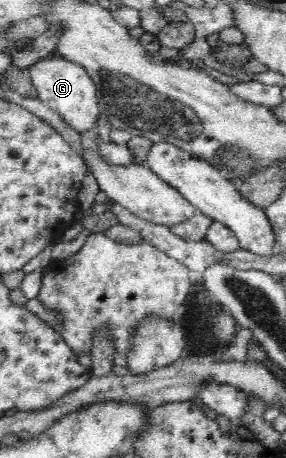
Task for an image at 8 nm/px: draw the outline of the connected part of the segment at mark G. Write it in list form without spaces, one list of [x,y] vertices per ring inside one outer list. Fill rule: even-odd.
[[[49,54],[29,67],[30,79],[36,87],[37,98],[52,112],[56,112],[61,120],[76,133],[90,133],[96,130],[96,120],[100,116],[99,97],[94,81],[76,63],[64,59],[62,56]]]

